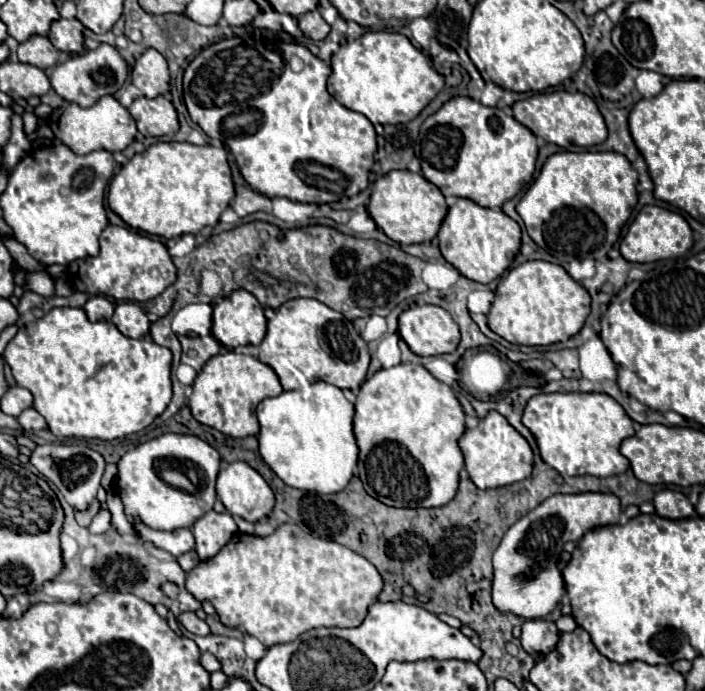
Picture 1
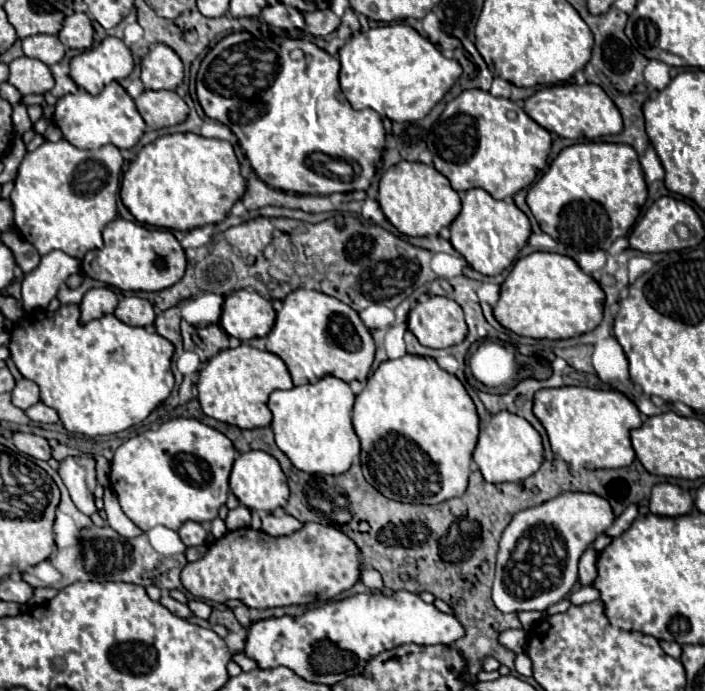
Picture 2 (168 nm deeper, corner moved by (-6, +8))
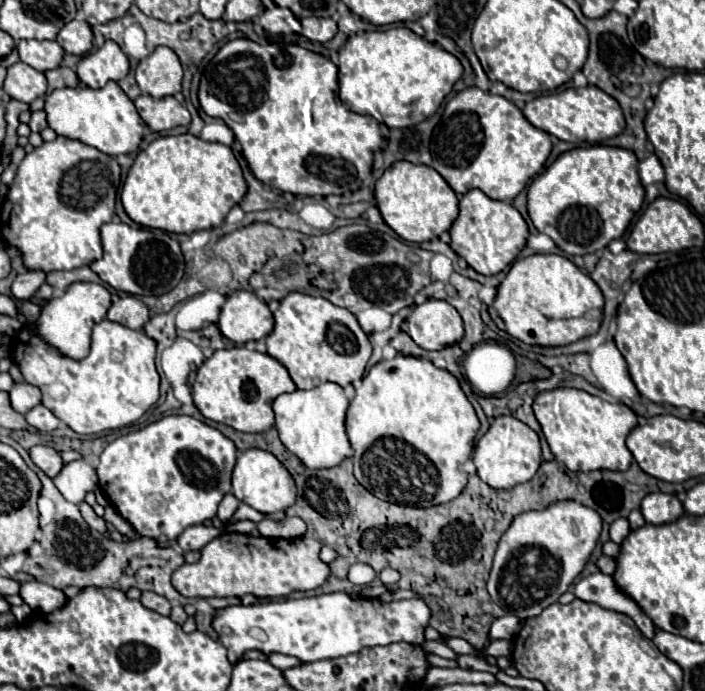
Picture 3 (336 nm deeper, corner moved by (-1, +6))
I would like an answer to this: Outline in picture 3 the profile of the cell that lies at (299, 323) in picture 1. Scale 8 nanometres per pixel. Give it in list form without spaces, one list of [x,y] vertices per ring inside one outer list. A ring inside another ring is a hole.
[[[290,292],[274,312],[274,330],[266,336],[268,354],[288,370],[296,388],[310,388],[310,382],[336,382],[348,386],[364,376],[372,346],[356,316],[346,308],[320,296]]]

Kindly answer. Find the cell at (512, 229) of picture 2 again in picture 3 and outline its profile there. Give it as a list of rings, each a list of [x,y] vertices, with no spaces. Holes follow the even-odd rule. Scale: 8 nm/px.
[[[470,190],[460,198],[460,214],[450,228],[450,248],[478,274],[498,274],[516,260],[526,246],[528,226],[522,214],[508,202],[492,200],[482,190]]]

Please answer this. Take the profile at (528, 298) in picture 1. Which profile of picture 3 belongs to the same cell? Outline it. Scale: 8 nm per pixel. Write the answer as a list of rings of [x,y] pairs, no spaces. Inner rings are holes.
[[[534,254],[516,260],[490,308],[494,324],[510,336],[538,346],[564,346],[596,334],[602,322],[604,298],[596,282],[558,254]]]

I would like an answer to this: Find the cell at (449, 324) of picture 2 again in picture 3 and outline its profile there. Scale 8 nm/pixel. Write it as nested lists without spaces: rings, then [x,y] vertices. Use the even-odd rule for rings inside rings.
[[[426,300],[408,314],[408,334],[424,350],[442,350],[462,340],[464,326],[454,306],[444,300]]]

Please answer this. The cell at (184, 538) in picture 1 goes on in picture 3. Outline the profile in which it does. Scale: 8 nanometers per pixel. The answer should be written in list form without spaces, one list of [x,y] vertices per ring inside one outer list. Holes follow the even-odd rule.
[[[188,526],[180,536],[178,536],[178,544],[184,552],[188,550],[202,550],[210,540],[214,540],[216,536],[220,536],[220,528],[216,526]]]

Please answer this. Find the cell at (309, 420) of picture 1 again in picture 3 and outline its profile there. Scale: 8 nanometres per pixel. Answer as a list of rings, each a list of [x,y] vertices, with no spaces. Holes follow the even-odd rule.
[[[324,382],[312,390],[294,390],[290,394],[280,394],[272,404],[272,410],[276,414],[276,430],[282,444],[310,470],[334,468],[344,458],[350,458],[354,454],[344,430],[346,408],[348,398],[344,396],[344,390],[334,382]]]

